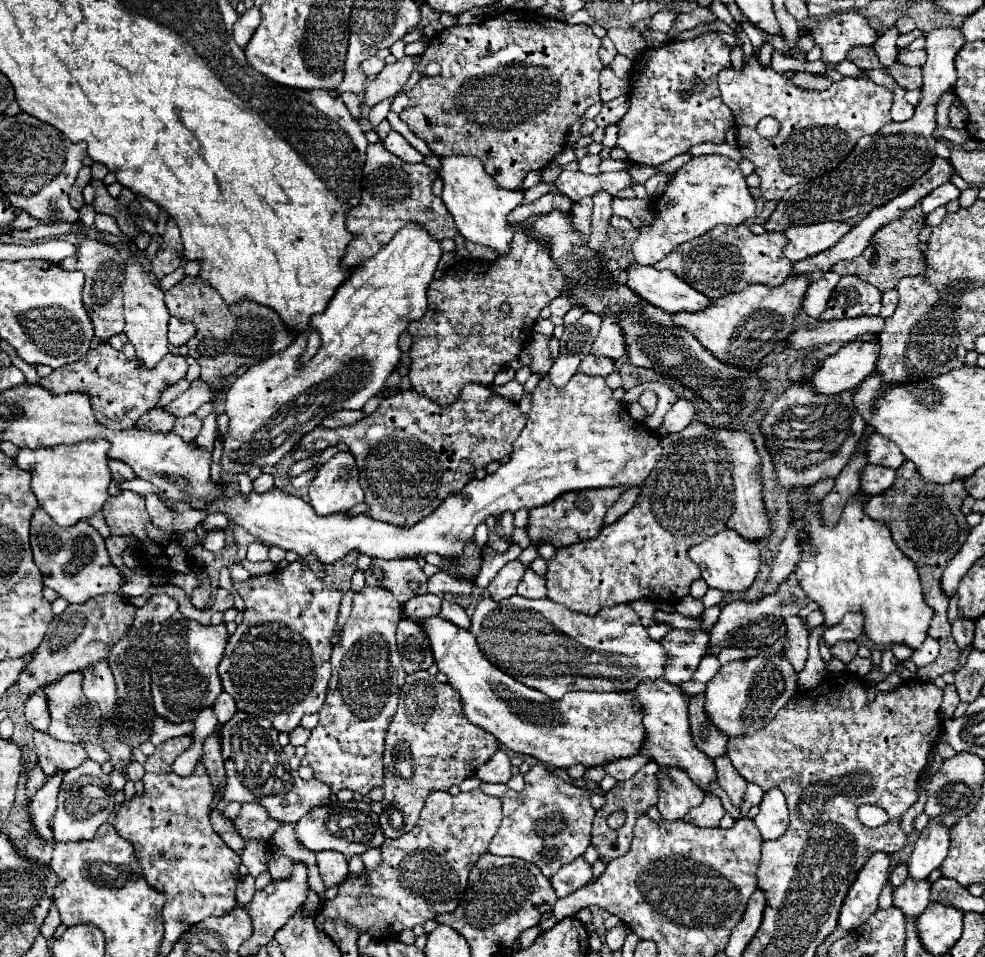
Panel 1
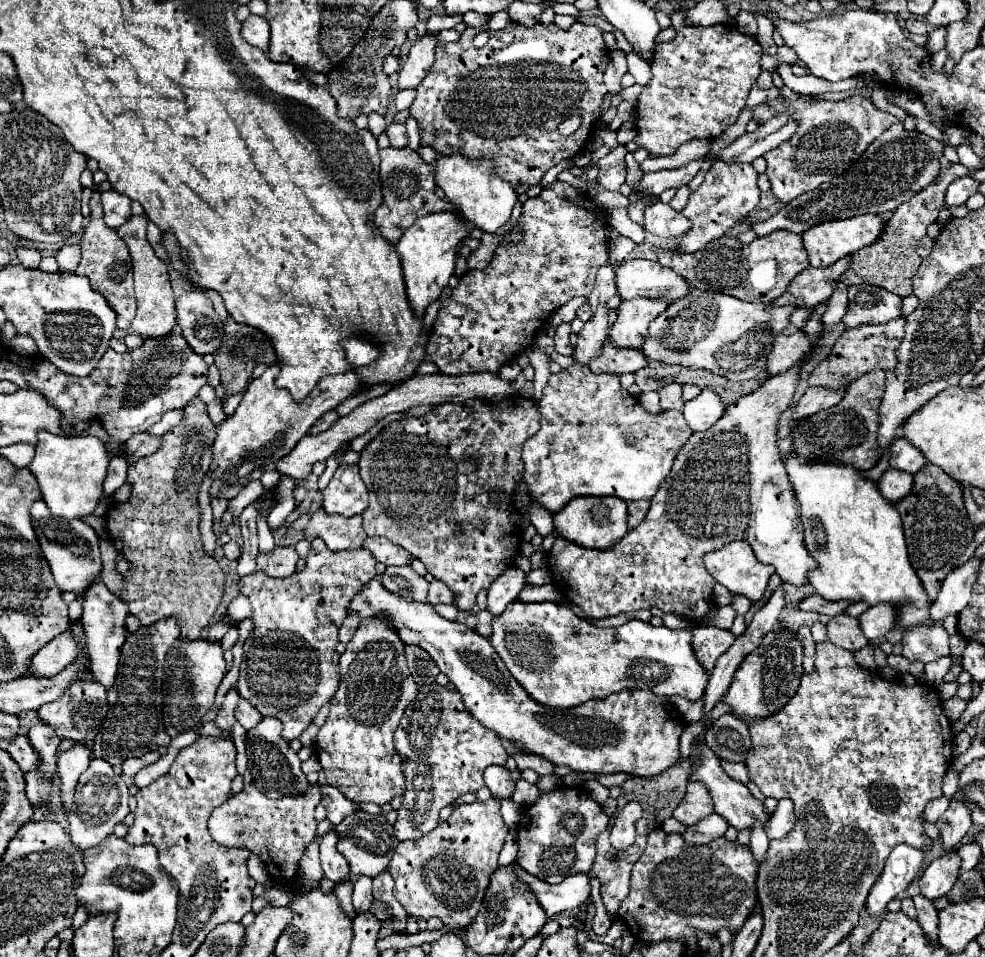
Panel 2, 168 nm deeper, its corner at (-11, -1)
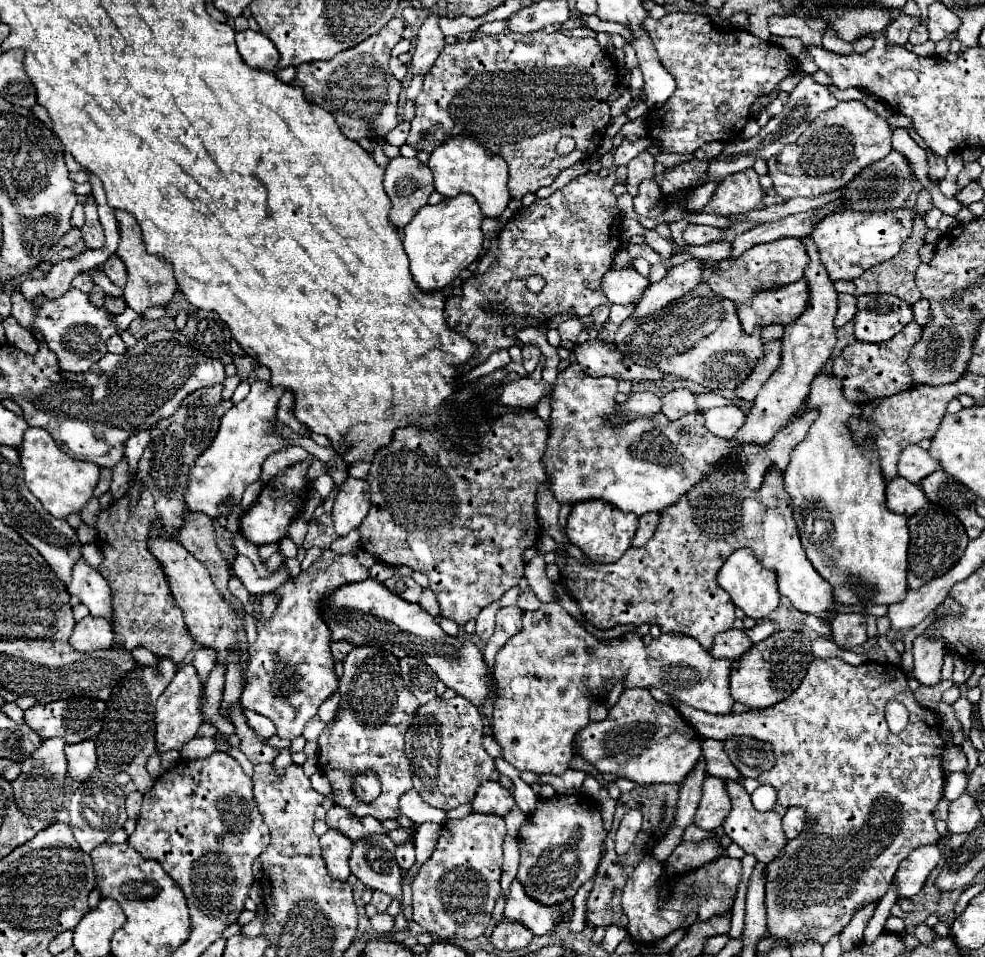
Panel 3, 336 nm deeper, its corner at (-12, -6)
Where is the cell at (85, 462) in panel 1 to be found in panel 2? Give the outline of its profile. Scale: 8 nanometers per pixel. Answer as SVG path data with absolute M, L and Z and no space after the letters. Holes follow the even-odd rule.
M48 431L38 433L38 443L36 443L36 455L28 469L38 481L42 499L46 501L48 509L56 517L64 519L82 519L90 515L98 499L104 495L102 493L102 483L106 477L110 455L104 449L102 441L96 437L64 437L64 435L54 435Z

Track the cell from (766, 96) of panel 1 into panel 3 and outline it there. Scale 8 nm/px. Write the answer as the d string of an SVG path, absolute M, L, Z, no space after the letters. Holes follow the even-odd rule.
M839 102L833 110L819 114L793 146L785 146L781 154L767 160L773 188L783 200L791 200L795 196L815 198L843 188L861 168L889 154L891 134L893 130L887 120L863 102Z

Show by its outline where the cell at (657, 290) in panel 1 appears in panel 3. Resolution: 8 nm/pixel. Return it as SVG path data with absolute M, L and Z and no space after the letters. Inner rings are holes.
M635 268L609 270L609 274L603 278L603 290L611 304L635 304L649 286L649 278L639 274Z

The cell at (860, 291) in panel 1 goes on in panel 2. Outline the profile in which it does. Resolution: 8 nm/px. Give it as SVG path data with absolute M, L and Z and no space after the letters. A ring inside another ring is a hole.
M852 285L848 299L848 313L842 323L850 329L858 325L888 323L902 315L902 297L874 285Z

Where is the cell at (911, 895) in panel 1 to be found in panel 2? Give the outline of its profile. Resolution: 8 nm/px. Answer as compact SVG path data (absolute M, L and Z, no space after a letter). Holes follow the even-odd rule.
M956 851L934 859L920 877L920 891L926 899L934 901L944 897L960 877L960 857Z

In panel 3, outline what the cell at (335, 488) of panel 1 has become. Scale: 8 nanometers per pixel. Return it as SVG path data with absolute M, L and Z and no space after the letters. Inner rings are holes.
M345 478L345 482L339 488L339 494L333 504L333 524L337 536L349 534L353 528L361 524L361 520L369 512L369 484L367 480L359 478Z

